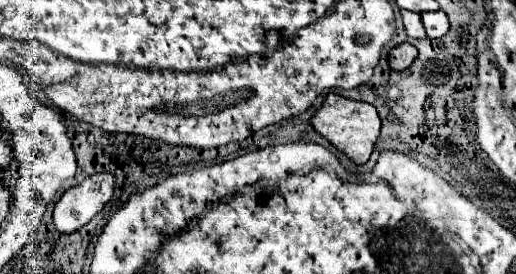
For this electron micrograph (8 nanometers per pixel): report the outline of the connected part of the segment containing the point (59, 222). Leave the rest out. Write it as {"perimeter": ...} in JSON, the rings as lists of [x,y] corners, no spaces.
{"perimeter":[[[96,173],[80,185],[70,187],[54,207],[54,225],[62,233],[72,233],[84,227],[114,195],[114,175]]]}

